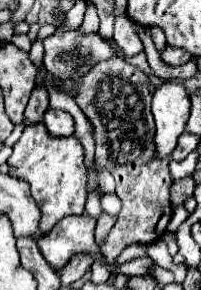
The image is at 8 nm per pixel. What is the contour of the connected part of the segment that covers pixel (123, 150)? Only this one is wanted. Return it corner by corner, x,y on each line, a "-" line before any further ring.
123,57
93,65
89,73
77,81
75,101
93,127
97,145
95,163
99,169
107,169
115,177
115,193
123,203
115,227
101,245
101,253
107,261
115,261
127,245
153,243
161,239
173,215
173,207
169,203
169,187
173,183
167,167
169,161
151,161
155,151
155,123
151,113
153,93
155,87
149,77
141,69
129,65

